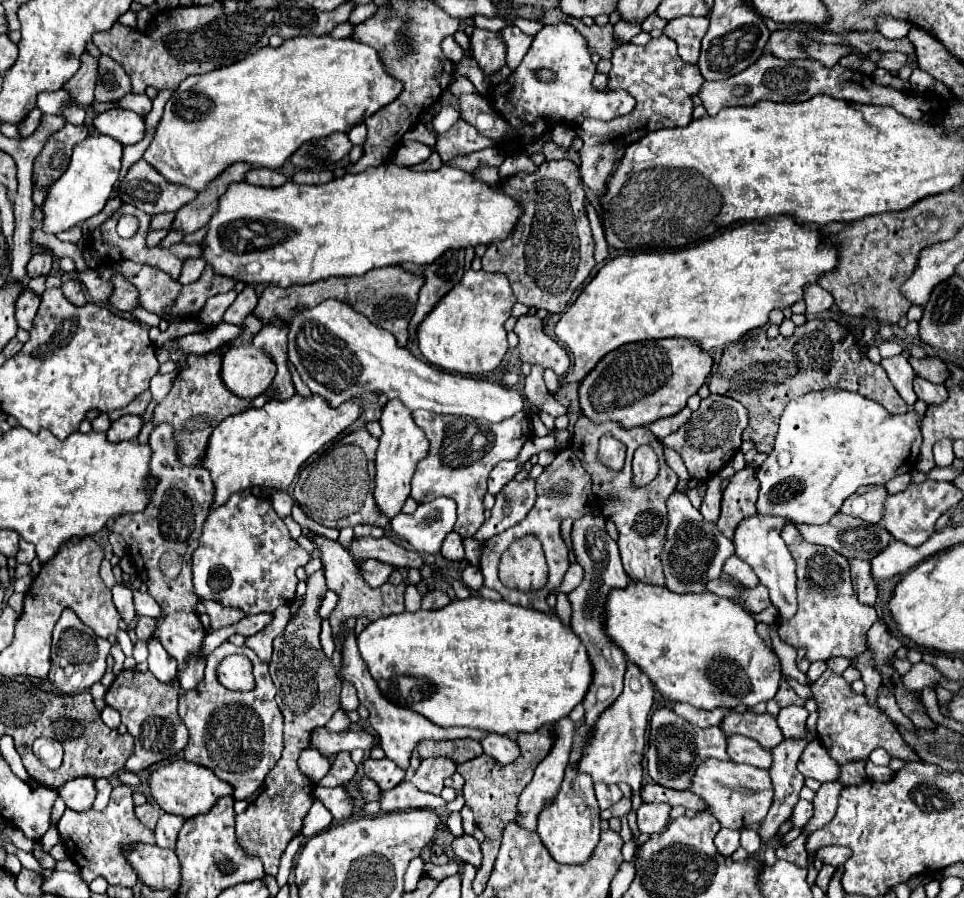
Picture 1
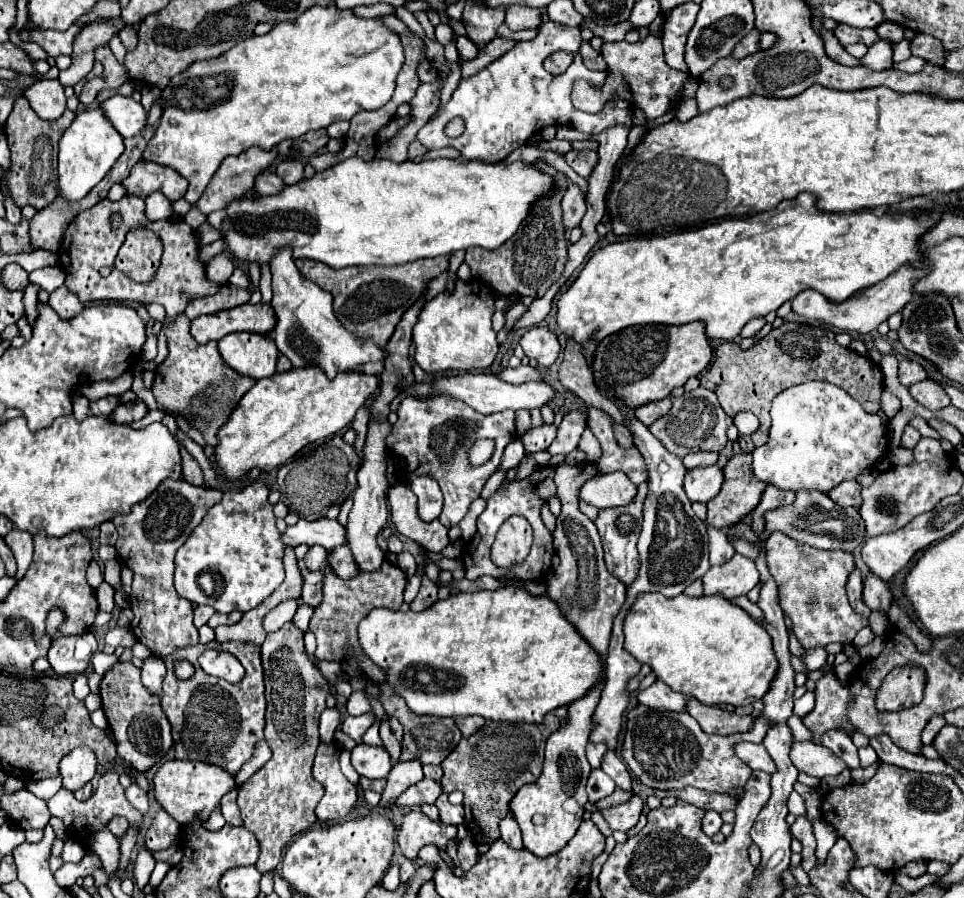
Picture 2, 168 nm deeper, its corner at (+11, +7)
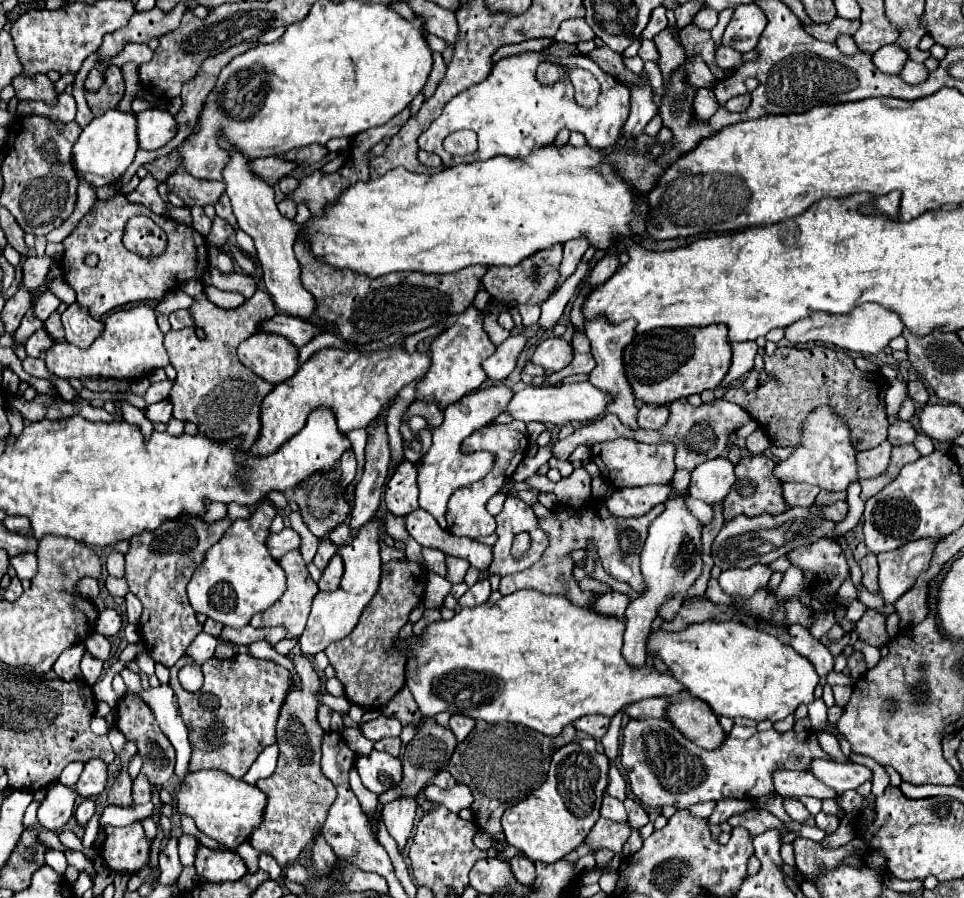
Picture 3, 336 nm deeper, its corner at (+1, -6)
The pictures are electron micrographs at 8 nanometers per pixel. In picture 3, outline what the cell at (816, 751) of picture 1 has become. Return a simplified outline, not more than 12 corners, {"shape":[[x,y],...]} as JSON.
{"shape":[[812,760],[810,772],[838,794],[872,778],[860,764]]}

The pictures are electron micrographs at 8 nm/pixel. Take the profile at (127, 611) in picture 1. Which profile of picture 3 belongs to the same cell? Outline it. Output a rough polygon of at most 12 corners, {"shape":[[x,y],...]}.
{"shape":[[114,608],[99,613],[95,631],[103,636],[118,634],[122,618]]}

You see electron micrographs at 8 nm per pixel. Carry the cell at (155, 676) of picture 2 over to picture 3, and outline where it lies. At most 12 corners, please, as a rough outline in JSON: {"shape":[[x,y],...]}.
{"shape":[[168,684],[144,690],[162,732],[176,748],[176,774],[188,774],[190,742]]}

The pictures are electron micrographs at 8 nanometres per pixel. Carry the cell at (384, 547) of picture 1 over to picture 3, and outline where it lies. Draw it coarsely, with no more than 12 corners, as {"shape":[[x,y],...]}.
{"shape":[[284,528],[272,534],[268,550],[276,560],[292,550],[300,550],[302,538]]}

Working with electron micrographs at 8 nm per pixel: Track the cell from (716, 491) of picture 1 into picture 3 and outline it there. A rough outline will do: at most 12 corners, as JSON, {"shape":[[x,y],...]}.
{"shape":[[728,458],[694,468],[690,498],[722,504],[734,480]]}

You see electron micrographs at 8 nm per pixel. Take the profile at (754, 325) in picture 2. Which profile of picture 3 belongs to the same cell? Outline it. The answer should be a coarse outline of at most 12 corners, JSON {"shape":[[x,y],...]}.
{"shape":[[732,344],[732,366],[720,388],[752,370],[758,344]]}

